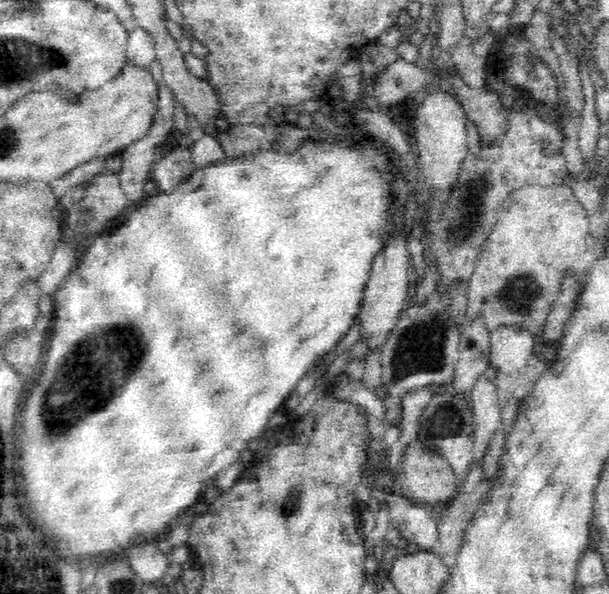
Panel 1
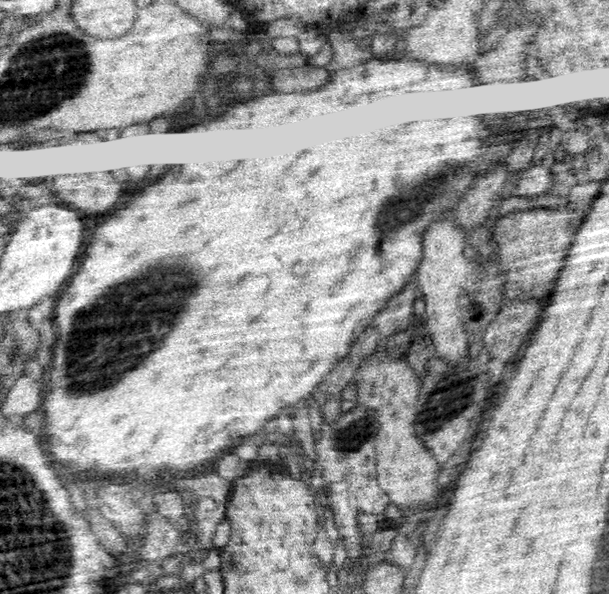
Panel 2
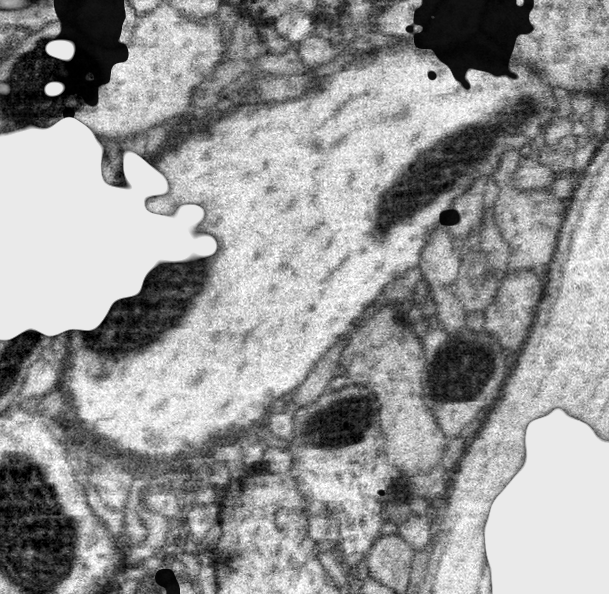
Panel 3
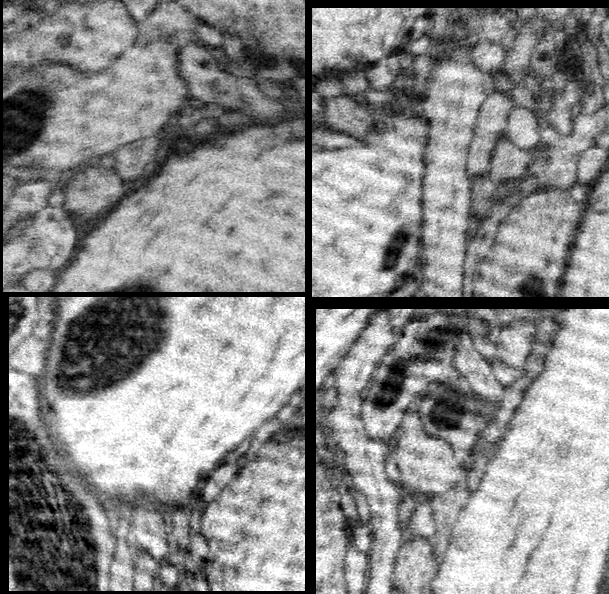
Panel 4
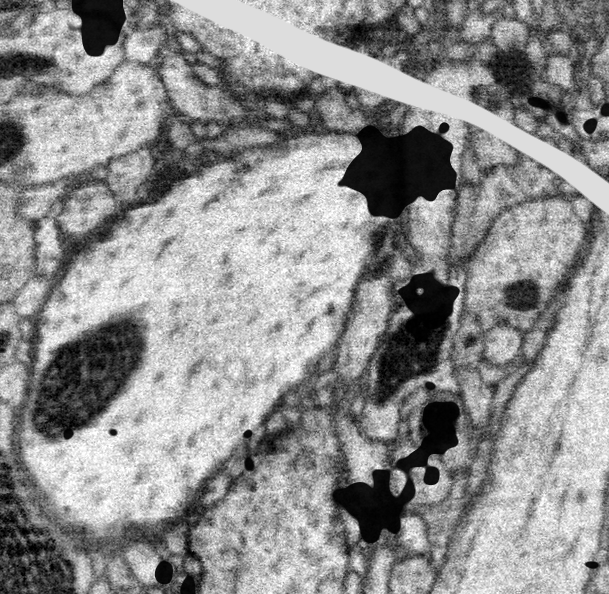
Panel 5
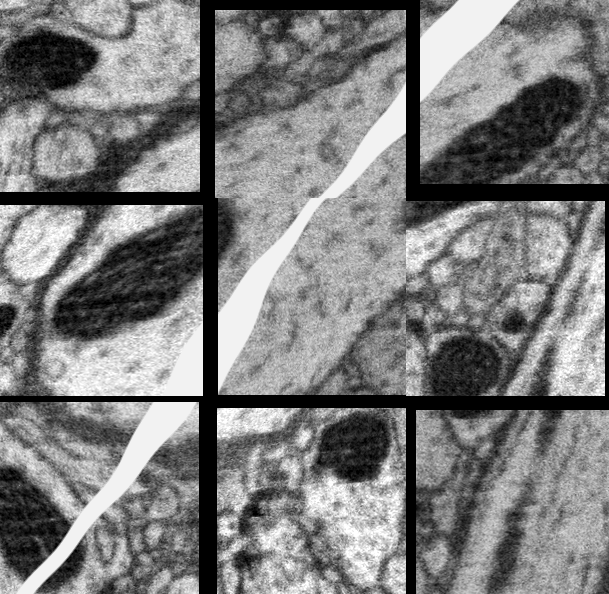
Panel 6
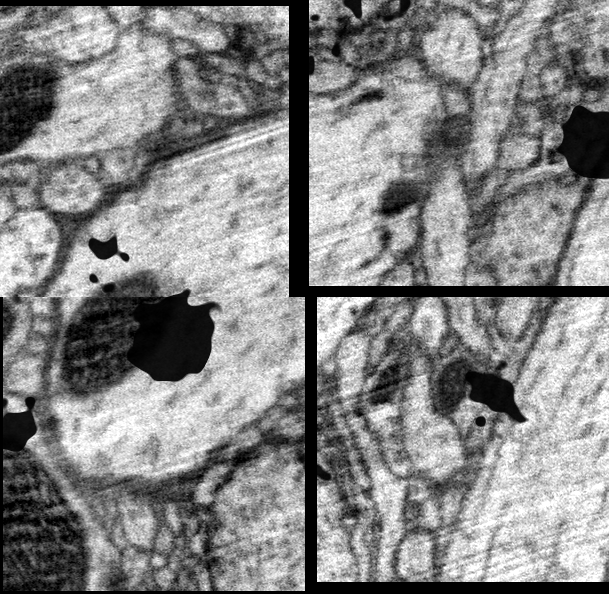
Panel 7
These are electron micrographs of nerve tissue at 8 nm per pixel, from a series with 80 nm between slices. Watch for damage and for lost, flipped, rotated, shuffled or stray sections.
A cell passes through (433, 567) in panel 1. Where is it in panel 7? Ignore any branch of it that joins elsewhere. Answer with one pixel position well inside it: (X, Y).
(415, 559)

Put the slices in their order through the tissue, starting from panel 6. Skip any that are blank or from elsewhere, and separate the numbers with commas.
6, 3, 2, 7, 4, 5, 1

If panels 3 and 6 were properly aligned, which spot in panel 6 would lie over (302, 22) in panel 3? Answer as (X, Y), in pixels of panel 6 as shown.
(316, 36)

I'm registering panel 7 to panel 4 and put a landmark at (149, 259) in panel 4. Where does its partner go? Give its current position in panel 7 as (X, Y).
(133, 272)

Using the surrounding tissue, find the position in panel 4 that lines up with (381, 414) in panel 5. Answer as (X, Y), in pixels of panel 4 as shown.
(390, 409)

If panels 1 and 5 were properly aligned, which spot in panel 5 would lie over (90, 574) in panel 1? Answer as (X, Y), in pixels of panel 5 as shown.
(98, 578)

